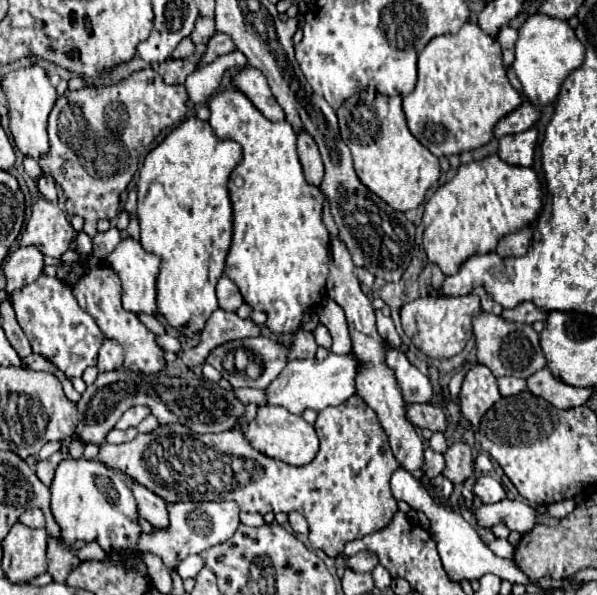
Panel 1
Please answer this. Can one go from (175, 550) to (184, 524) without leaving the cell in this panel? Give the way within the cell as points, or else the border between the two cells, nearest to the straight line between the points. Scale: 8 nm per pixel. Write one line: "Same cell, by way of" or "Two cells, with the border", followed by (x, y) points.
Same cell, by way of (180, 537)

